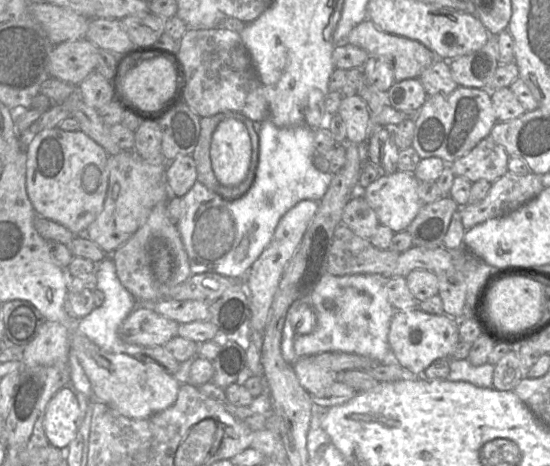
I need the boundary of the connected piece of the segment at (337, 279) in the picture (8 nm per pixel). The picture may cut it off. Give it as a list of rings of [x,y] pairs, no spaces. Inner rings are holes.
[[[324,274],[313,291],[294,301],[288,310],[294,313],[299,306],[307,304],[317,318],[316,327],[311,333],[296,335],[294,339],[297,359],[324,352],[344,352],[365,356],[378,363],[393,361],[388,333],[396,310],[388,301],[385,288],[387,278],[390,277],[376,274]]]

